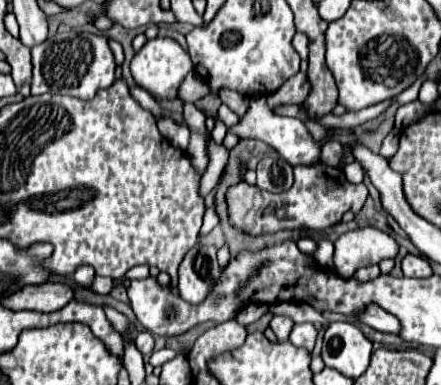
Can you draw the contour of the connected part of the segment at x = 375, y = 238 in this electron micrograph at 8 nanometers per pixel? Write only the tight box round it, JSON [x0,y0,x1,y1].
[334,226,398,278]

